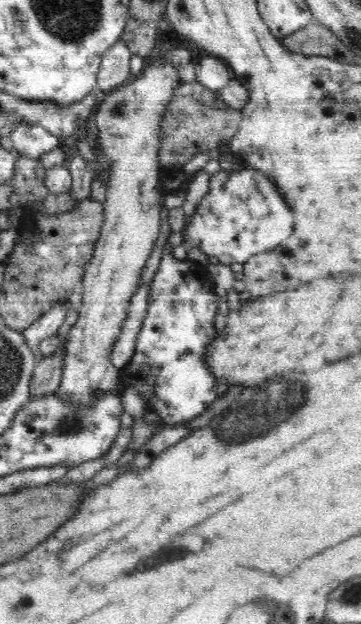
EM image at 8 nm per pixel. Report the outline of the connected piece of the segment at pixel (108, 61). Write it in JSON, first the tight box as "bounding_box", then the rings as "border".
{"bounding_box":[97,39,133,91],"border":[[[123,39],[112,44],[101,56],[99,72],[97,72],[97,90],[113,91],[115,88],[129,82],[133,77],[129,67],[132,52]]]}

